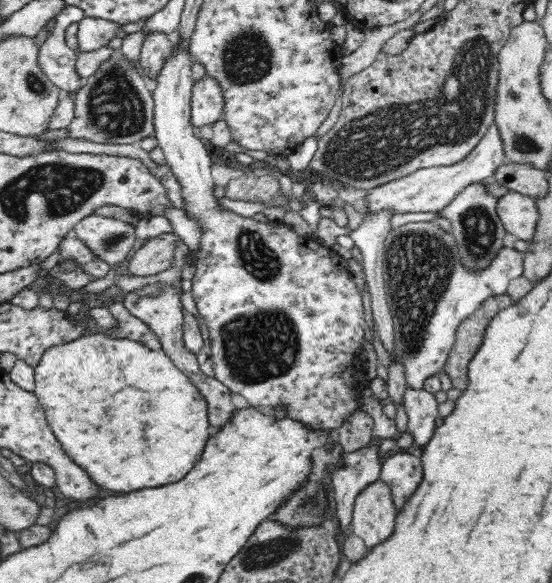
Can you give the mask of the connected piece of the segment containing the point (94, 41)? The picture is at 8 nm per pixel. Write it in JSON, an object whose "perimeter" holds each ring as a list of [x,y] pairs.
{"perimeter":[[[84,17],[78,24],[78,52],[93,51],[108,46],[118,36],[122,24],[100,17]]]}

